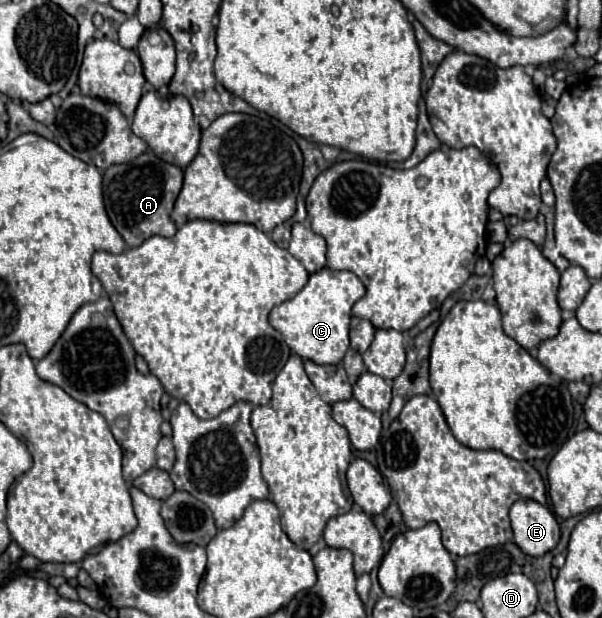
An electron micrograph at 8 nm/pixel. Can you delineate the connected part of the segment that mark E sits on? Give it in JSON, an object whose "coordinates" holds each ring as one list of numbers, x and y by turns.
{"coordinates":[[520,499,510,507,510,521,516,545,530,557,552,551,560,539,560,525,546,505,534,499]]}

